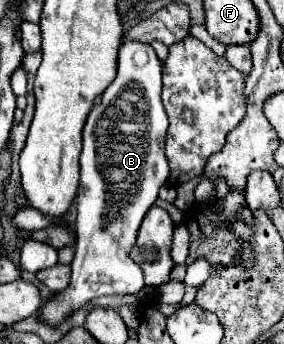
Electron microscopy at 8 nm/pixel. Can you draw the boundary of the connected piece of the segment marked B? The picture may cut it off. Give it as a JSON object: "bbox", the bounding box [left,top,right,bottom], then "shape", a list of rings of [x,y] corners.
{"bbox":[41,41,169,325],"shape":[[[127,41],[119,47],[117,77],[101,95],[101,103],[95,105],[83,127],[83,149],[81,149],[81,177],[75,197],[77,219],[75,219],[75,257],[71,263],[71,283],[65,291],[57,293],[41,309],[43,321],[55,325],[67,319],[75,309],[85,305],[93,297],[101,295],[137,295],[145,283],[143,273],[129,259],[129,249],[135,243],[137,227],[145,217],[145,211],[155,203],[161,185],[169,177],[169,165],[165,159],[165,133],[167,115],[161,103],[161,61],[151,45]]]}

